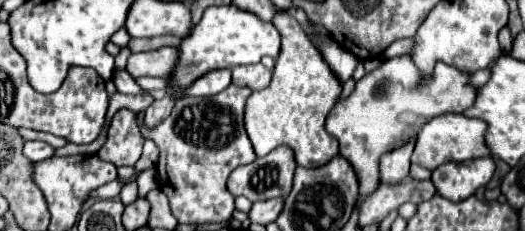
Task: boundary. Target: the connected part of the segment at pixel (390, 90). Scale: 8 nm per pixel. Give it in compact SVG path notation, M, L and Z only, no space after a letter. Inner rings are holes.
M399 55L393 59L381 61L381 65L377 69L373 69L371 73L367 73L365 77L361 77L357 81L353 93L347 99L341 99L331 109L331 113L325 121L325 129L329 135L333 135L339 141L339 153L353 165L353 169L357 173L357 179L359 179L357 201L359 203L379 187L379 159L381 159L381 155L407 145L429 119L443 115L443 113L463 113L465 109L469 109L475 103L477 87L473 87L469 83L469 79L471 79L471 73L457 69L455 65L445 65L441 61L435 65L433 75L425 77L419 71L419 67L415 65L415 61L411 59L411 55Z

